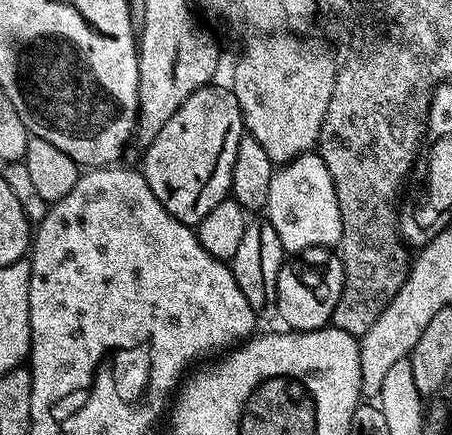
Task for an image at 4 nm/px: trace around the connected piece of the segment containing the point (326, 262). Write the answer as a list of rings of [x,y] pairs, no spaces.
[[[313,255],[310,261],[305,259],[289,259],[279,271],[277,284],[276,316],[286,321],[293,331],[307,329],[324,329],[332,322],[335,303],[339,303],[339,295],[343,291],[345,272],[340,256]]]

